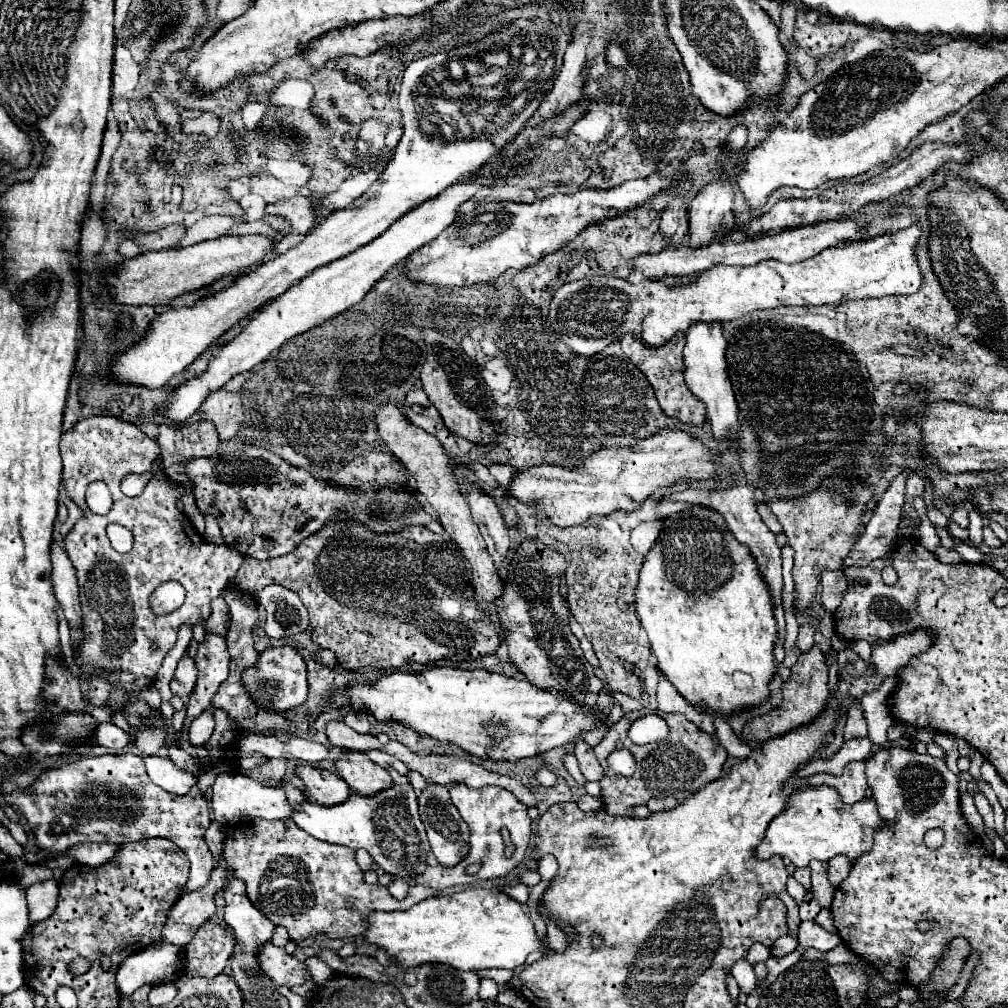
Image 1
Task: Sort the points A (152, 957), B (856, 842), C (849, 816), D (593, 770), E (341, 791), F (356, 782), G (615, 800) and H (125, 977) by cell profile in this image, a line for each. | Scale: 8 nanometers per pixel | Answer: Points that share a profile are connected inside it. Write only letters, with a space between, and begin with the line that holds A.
A H
B C
D
E
F
G

